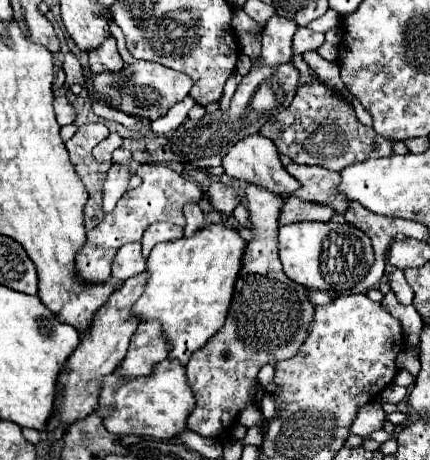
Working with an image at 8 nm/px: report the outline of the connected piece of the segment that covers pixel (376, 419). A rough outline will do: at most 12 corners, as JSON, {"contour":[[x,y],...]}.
{"contour":[[378,399],[362,405],[350,433],[368,437],[382,429],[386,413]]}

